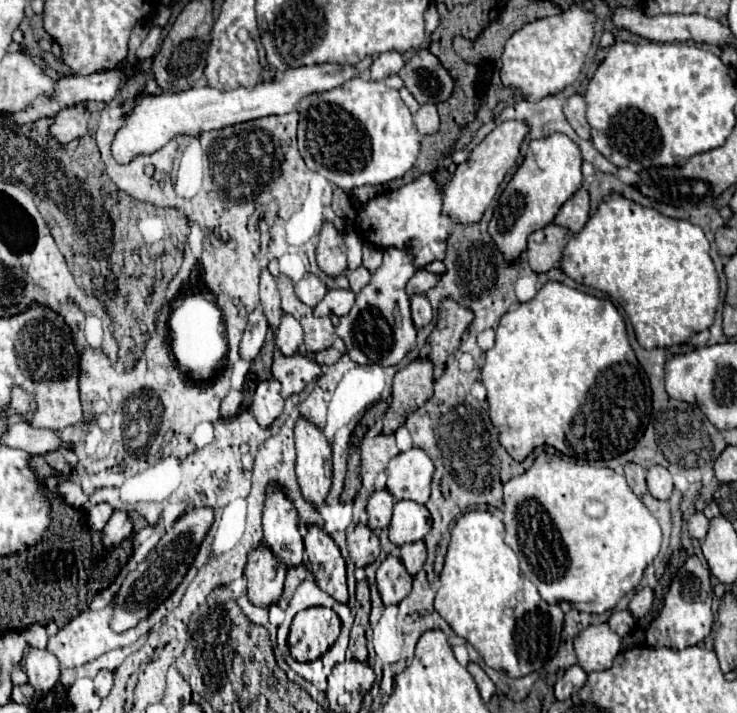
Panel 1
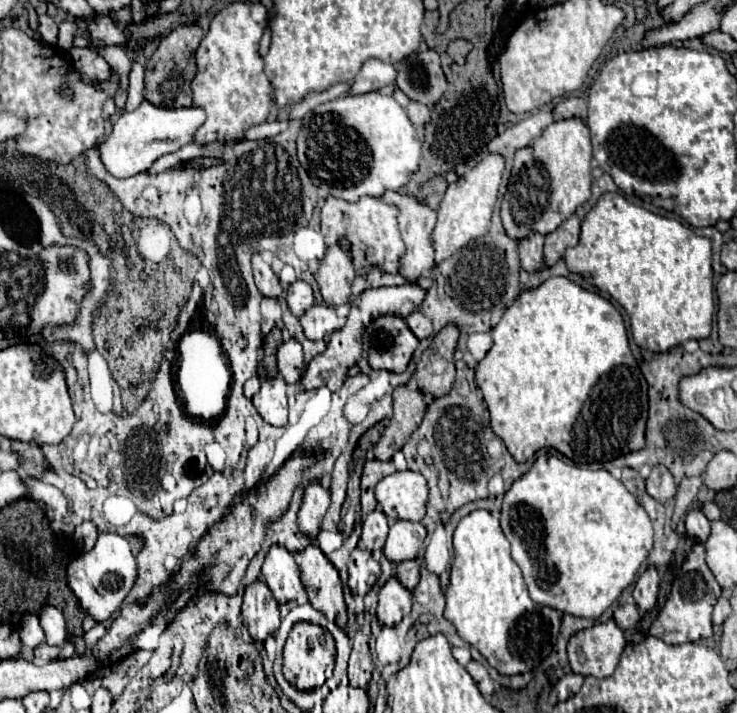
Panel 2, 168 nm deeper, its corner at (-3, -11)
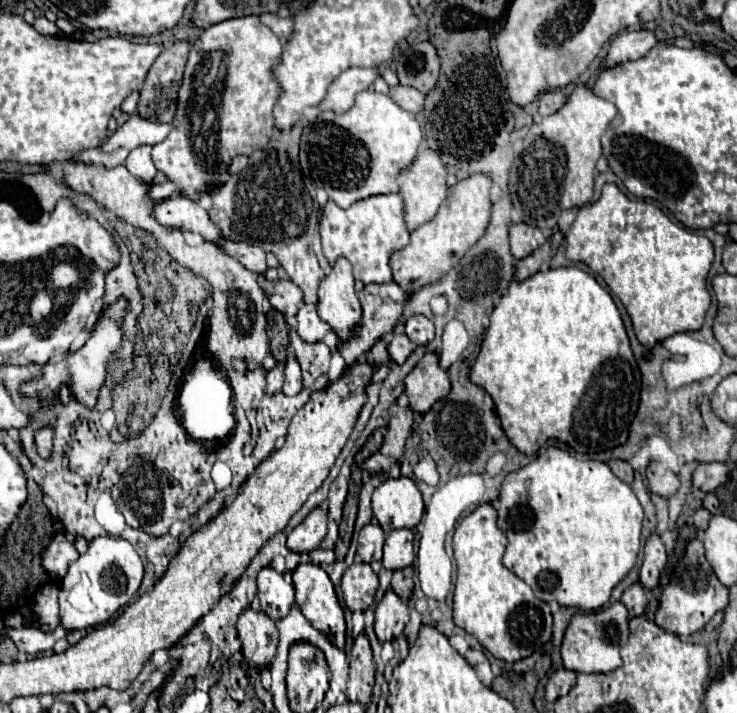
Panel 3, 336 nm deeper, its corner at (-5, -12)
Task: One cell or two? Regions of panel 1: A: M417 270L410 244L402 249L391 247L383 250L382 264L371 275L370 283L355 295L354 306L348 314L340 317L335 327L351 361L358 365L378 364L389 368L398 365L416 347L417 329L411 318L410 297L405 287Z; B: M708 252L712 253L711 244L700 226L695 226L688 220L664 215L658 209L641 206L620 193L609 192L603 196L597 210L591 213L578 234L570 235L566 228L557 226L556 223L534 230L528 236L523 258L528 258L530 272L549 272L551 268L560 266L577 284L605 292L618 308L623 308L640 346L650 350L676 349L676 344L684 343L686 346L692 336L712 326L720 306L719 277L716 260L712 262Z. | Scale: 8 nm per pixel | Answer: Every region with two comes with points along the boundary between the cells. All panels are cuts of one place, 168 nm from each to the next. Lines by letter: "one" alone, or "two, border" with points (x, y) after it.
A: one
B: two, border (571, 235), (561, 253), (560, 265)

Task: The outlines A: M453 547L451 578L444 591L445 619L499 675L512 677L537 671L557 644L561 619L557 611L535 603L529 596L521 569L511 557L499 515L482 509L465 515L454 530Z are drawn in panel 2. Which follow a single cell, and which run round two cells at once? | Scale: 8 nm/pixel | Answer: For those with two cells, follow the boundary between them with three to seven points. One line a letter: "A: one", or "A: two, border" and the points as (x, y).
A: one

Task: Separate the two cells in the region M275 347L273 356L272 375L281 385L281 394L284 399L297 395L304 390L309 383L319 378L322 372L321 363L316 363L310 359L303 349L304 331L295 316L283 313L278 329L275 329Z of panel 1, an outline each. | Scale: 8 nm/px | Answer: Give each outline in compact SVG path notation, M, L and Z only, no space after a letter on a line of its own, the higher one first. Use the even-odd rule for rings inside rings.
M283 313L278 329L275 329L275 347L283 356L304 352L304 331L295 316Z
M279 350L274 353L272 375L281 385L284 399L302 392L309 382L319 378L320 372L321 363L314 362L306 352L299 352L294 356L283 356Z

